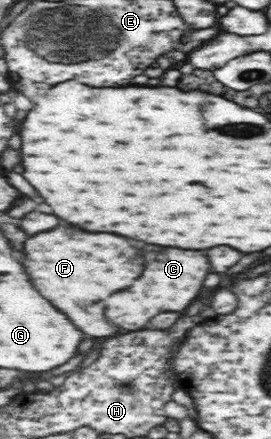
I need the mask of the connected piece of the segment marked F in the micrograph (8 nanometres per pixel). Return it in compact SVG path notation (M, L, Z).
M56 227L48 233L38 233L24 243L22 265L34 287L62 309L76 327L92 337L114 337L118 327L110 327L104 317L104 301L108 295L124 289L142 273L142 251L132 247L124 237L114 233L86 233L76 227Z

